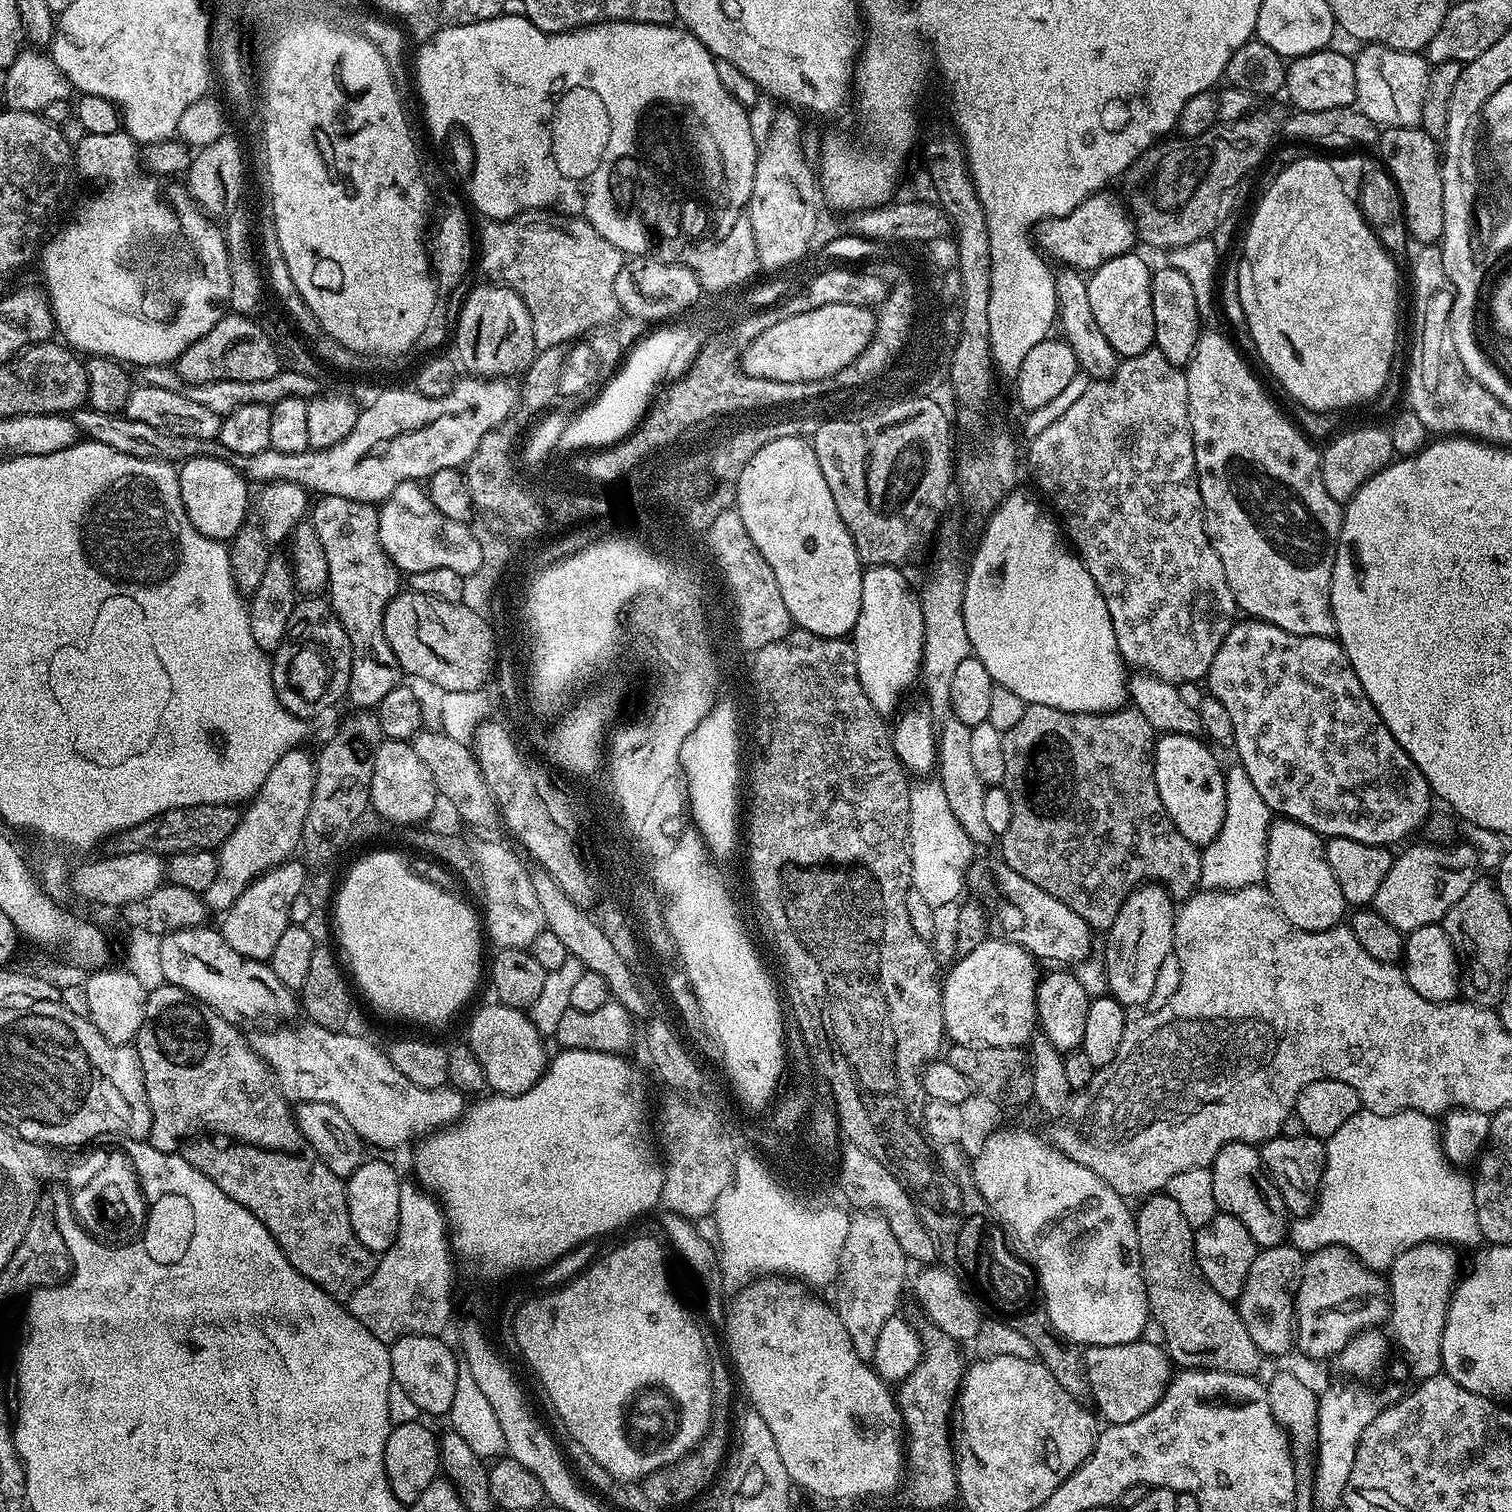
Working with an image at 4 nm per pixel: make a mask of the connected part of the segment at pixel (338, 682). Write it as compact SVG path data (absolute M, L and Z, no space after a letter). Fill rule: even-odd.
M304 598L294 604L285 636L270 663L277 700L289 714L305 722L347 697L352 665L350 638L327 599Z

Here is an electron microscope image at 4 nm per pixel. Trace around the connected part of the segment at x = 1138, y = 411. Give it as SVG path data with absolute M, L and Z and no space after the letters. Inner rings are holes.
M1155 346L1137 356L1121 359L1113 376L1089 383L1086 394L1082 394L1082 398L1078 398L1078 402L1074 402L1074 406L1070 406L1070 410L1066 410L1066 414L1058 418L1058 422L1046 426L1042 434L1031 437L1029 444L1032 444L1028 448L1028 464L1032 467L1032 476L1036 479L1037 486L1048 495L1047 503L1056 507L1055 515L1062 521L1071 547L1086 570L1090 570L1090 578L1094 578L1106 602L1106 610L1110 610L1110 622L1121 657L1129 665L1136 664L1132 666L1153 672L1158 678L1171 684L1203 681L1210 670L1210 662L1214 662L1214 654L1218 654L1226 634L1237 619L1238 609L1234 594L1230 594L1230 582L1226 582L1222 562L1204 529L1204 507L1196 481L1194 442L1188 417L1188 378L1185 369L1171 364L1166 354L1159 352Z

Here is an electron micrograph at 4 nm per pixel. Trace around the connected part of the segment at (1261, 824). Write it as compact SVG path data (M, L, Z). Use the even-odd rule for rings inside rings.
M1241 771L1240 784L1230 788L1230 818L1224 821L1220 833L1210 841L1202 852L1200 882L1208 890L1231 890L1249 888L1264 880L1266 854L1268 853L1268 830L1274 823L1274 813L1262 802L1262 794L1250 782L1250 774Z

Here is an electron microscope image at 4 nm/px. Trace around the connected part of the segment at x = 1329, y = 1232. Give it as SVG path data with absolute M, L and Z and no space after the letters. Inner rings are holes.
M1367 1110L1354 1113L1342 1127L1327 1137L1324 1146L1324 1173L1318 1199L1307 1216L1291 1221L1287 1239L1299 1252L1311 1254L1326 1246L1350 1249L1366 1267L1391 1268L1398 1254L1419 1244L1447 1242L1449 1245L1481 1243L1478 1214L1472 1193L1473 1181L1458 1176L1446 1161L1438 1137L1438 1124L1425 1112L1396 1112L1392 1116Z

